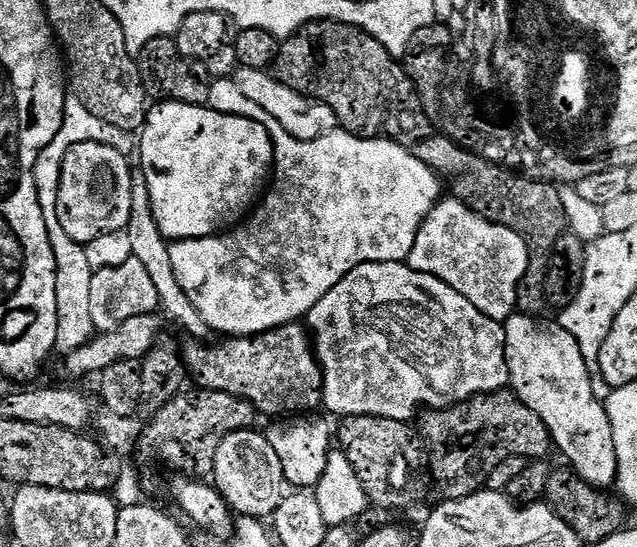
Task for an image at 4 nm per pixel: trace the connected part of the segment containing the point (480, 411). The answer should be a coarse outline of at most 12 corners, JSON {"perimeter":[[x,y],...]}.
{"perimeter":[[511,389],[418,418],[445,499],[502,460],[544,460],[552,433]]}

